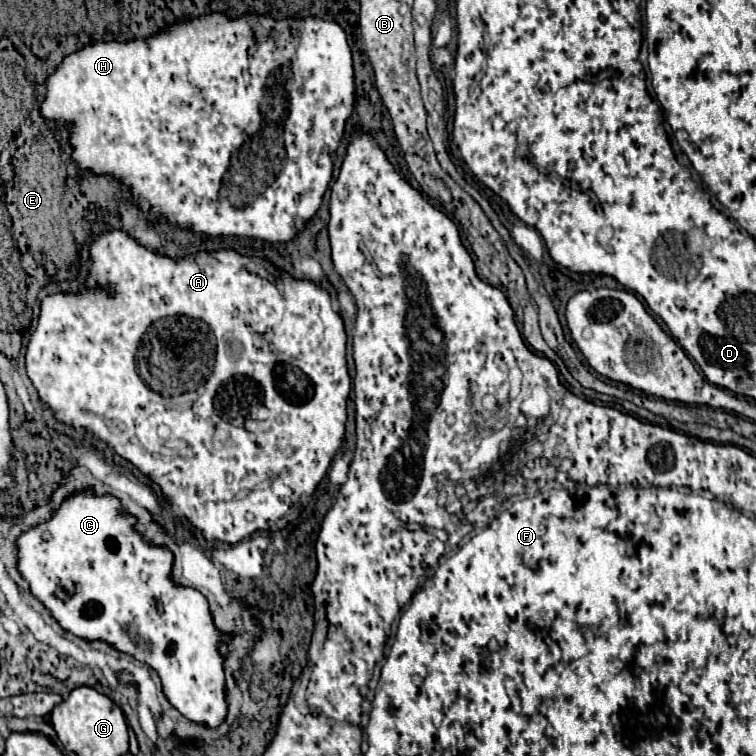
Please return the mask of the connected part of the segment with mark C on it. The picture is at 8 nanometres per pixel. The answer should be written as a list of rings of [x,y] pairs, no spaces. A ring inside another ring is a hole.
[[[74,495],[62,503],[52,521],[38,525],[18,539],[18,569],[22,577],[30,581],[32,593],[52,611],[66,631],[88,641],[106,641],[116,649],[134,655],[138,661],[148,663],[160,675],[168,701],[184,717],[196,723],[206,723],[208,727],[216,727],[226,715],[224,671],[222,659],[216,651],[216,629],[208,613],[208,601],[200,591],[176,587],[168,579],[174,561],[172,553],[164,547],[150,547],[144,543],[142,537],[132,531],[134,521],[134,517],[122,513],[120,501],[112,495]],[[140,639],[144,639],[142,647],[138,645]]]

